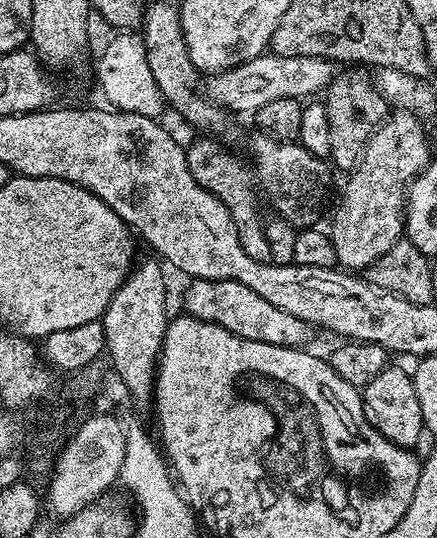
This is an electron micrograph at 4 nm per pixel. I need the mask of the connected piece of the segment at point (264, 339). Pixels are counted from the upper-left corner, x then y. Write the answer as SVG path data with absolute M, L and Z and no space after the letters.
M200 281L190 282L191 286L183 293L183 305L186 316L196 317L198 321L213 323L217 327L225 327L233 335L241 339L253 339L261 343L284 345L290 349L306 346L313 333L313 327L305 323L305 319L297 319L297 315L289 315L289 311L281 311L273 307L273 303L261 299L245 283L236 281Z

